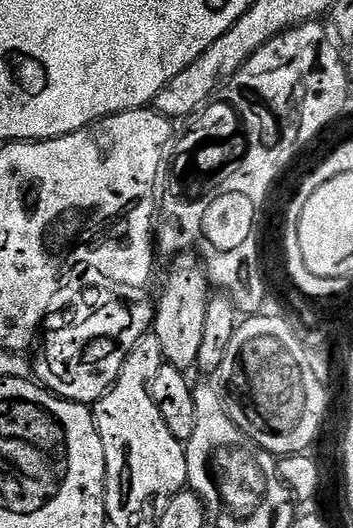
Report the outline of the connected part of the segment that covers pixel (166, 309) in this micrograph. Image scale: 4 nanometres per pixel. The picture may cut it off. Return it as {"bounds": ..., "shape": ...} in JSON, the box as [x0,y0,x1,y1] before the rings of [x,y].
{"bounds":[151,253,210,373],"shape":[[[184,253],[181,259],[173,261],[172,272],[164,283],[164,292],[161,293],[160,300],[155,300],[151,325],[151,330],[162,345],[165,364],[185,373],[196,367],[198,352],[202,347],[202,332],[206,329],[206,309],[210,298],[210,284],[205,268],[193,259],[188,253]]]}

